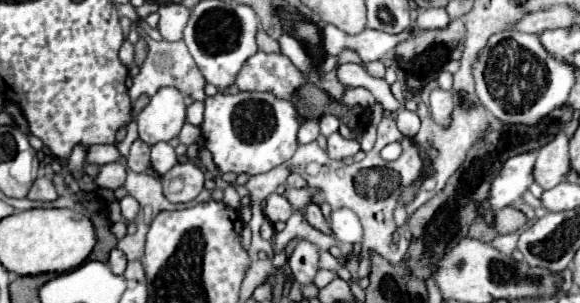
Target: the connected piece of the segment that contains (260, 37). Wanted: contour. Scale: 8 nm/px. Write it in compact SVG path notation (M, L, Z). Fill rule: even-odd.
M259 30L257 34L257 44L259 44L259 50L263 52L279 52L279 42L275 38L271 38L269 34L265 34L263 30Z

